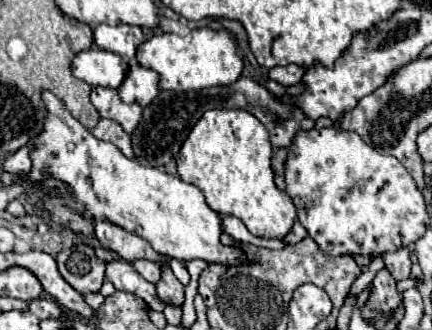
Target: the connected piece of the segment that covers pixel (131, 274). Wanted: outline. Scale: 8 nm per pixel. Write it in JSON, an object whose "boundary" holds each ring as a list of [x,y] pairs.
{"boundary":[[[113,260],[107,264],[107,280],[117,288],[117,290],[125,290],[125,292],[133,292],[137,296],[141,296],[151,310],[163,312],[163,308],[167,306],[165,302],[161,302],[157,298],[155,292],[155,284],[147,282],[129,262],[125,260]]]}

